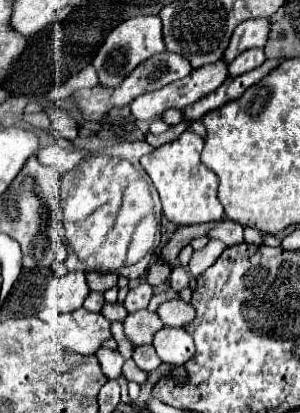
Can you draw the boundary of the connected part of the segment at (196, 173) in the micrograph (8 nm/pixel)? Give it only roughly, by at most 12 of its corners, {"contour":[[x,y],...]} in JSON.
{"contour":[[186,129],[142,157],[174,225],[220,221],[218,177]]}

